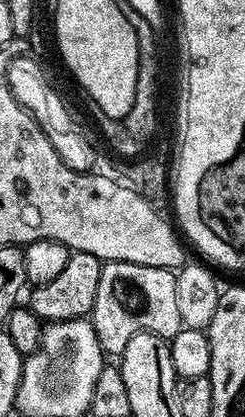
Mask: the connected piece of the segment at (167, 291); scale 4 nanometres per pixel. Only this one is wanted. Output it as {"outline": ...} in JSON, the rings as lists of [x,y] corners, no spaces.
{"outline":[[[106,262],[99,270],[97,295],[89,320],[107,355],[122,355],[125,347],[129,347],[129,339],[138,333],[152,333],[164,339],[176,337],[183,324],[177,307],[175,273],[161,267],[145,267],[141,263]]]}

